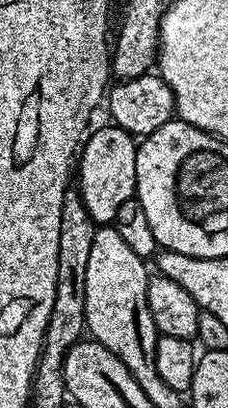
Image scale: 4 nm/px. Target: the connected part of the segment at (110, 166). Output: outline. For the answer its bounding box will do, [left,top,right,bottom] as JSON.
[76,124,138,224]

